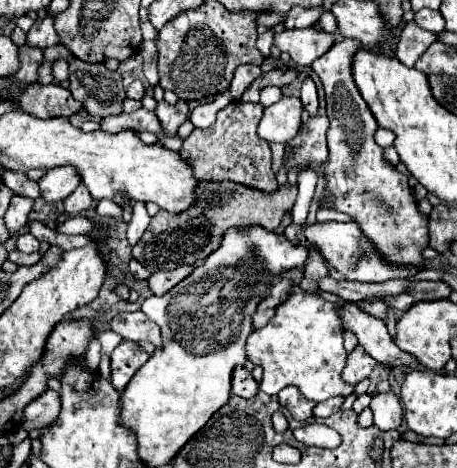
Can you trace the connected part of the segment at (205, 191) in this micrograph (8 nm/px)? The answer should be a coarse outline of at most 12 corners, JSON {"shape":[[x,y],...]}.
{"shape":[[201,181],[159,211],[133,257],[151,273],[205,261],[231,227],[275,231],[297,197]]}

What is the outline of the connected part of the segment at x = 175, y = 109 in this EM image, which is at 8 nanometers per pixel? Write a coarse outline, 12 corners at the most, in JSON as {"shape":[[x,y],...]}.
{"shape":[[161,101],[155,115],[167,135],[175,135],[189,115],[187,101]]}

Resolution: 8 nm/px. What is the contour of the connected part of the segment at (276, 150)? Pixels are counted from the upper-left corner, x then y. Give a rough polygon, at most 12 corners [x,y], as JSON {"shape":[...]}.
{"shape":[[269,143],[272,170],[276,174],[284,161],[285,145]]}

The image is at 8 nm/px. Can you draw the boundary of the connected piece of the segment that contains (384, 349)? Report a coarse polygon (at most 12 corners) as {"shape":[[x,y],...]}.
{"shape":[[353,303],[339,309],[343,327],[381,365],[417,361],[393,343],[383,319]]}

